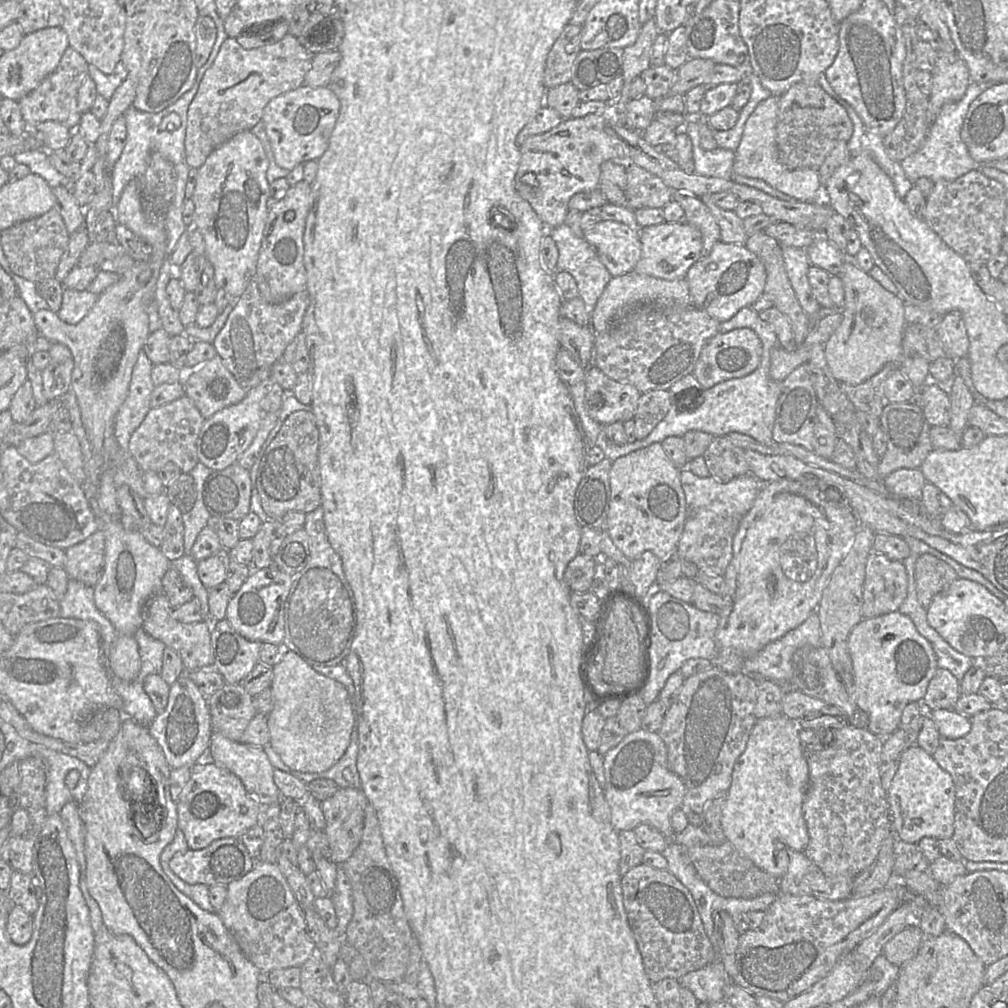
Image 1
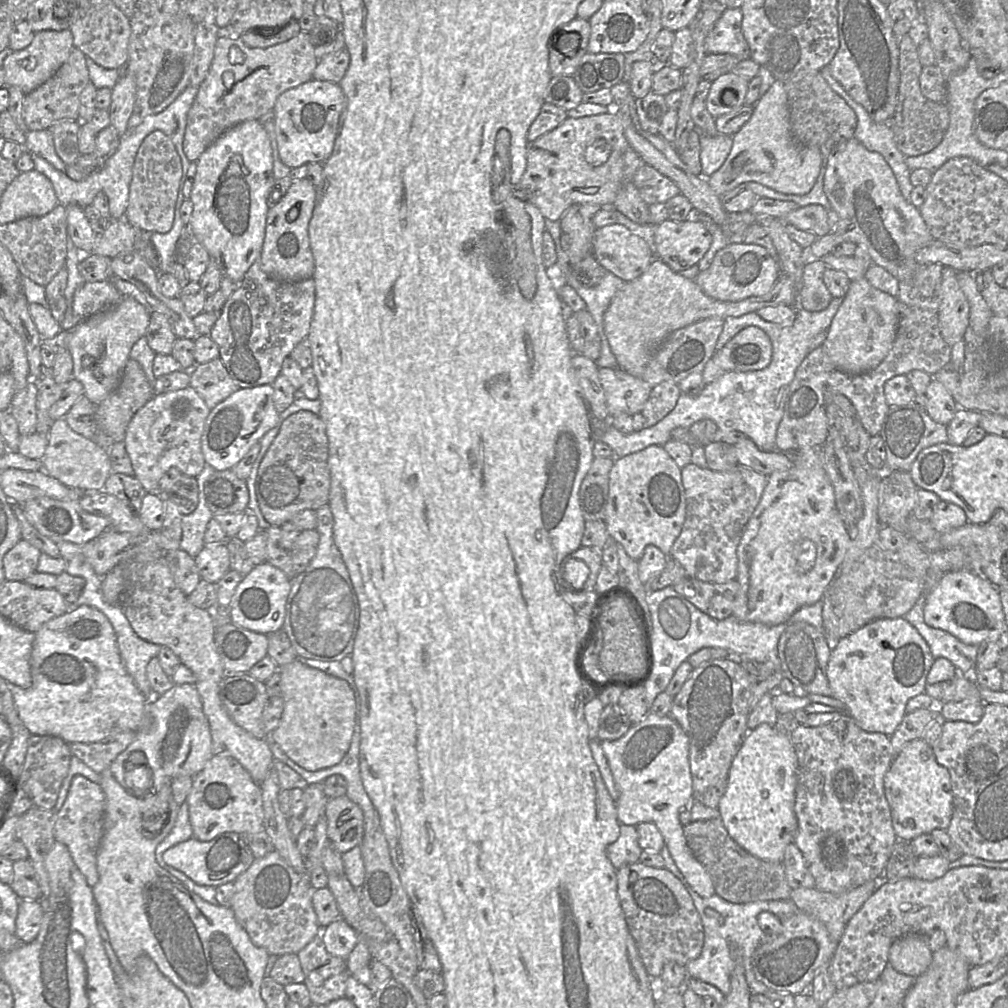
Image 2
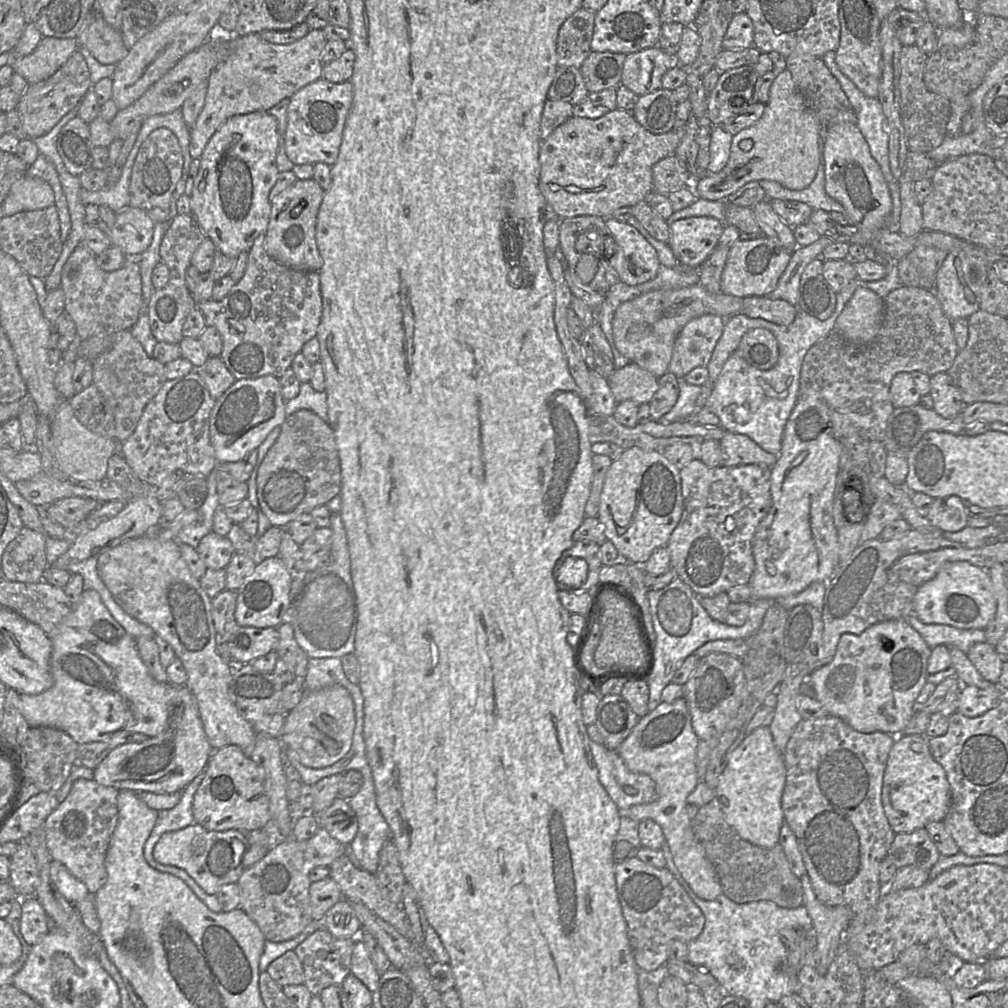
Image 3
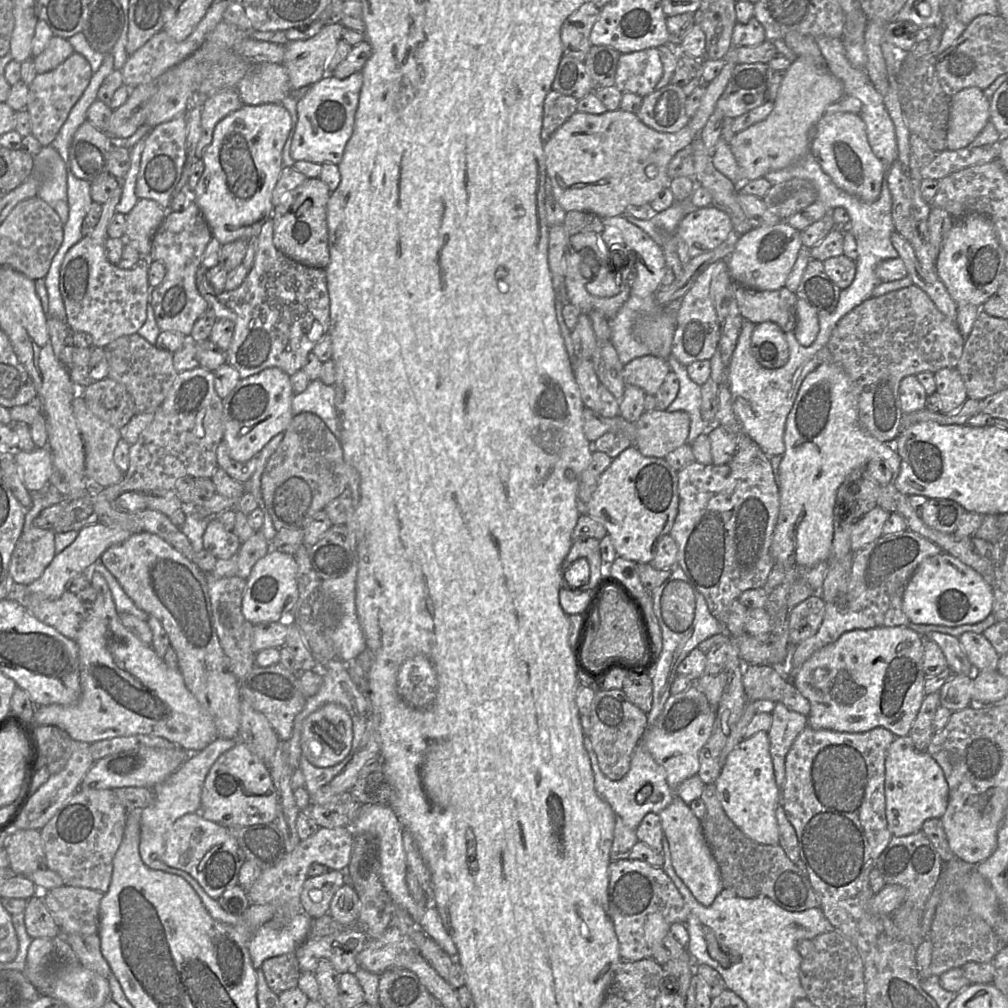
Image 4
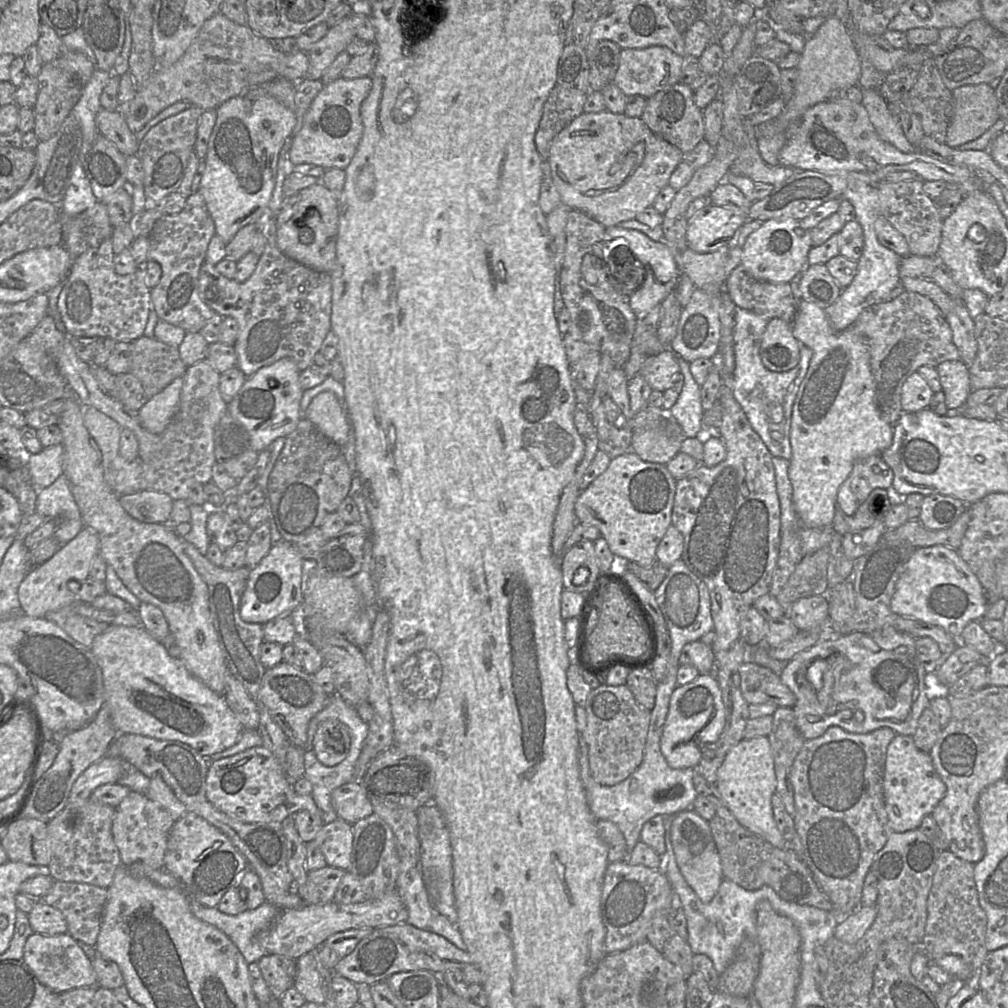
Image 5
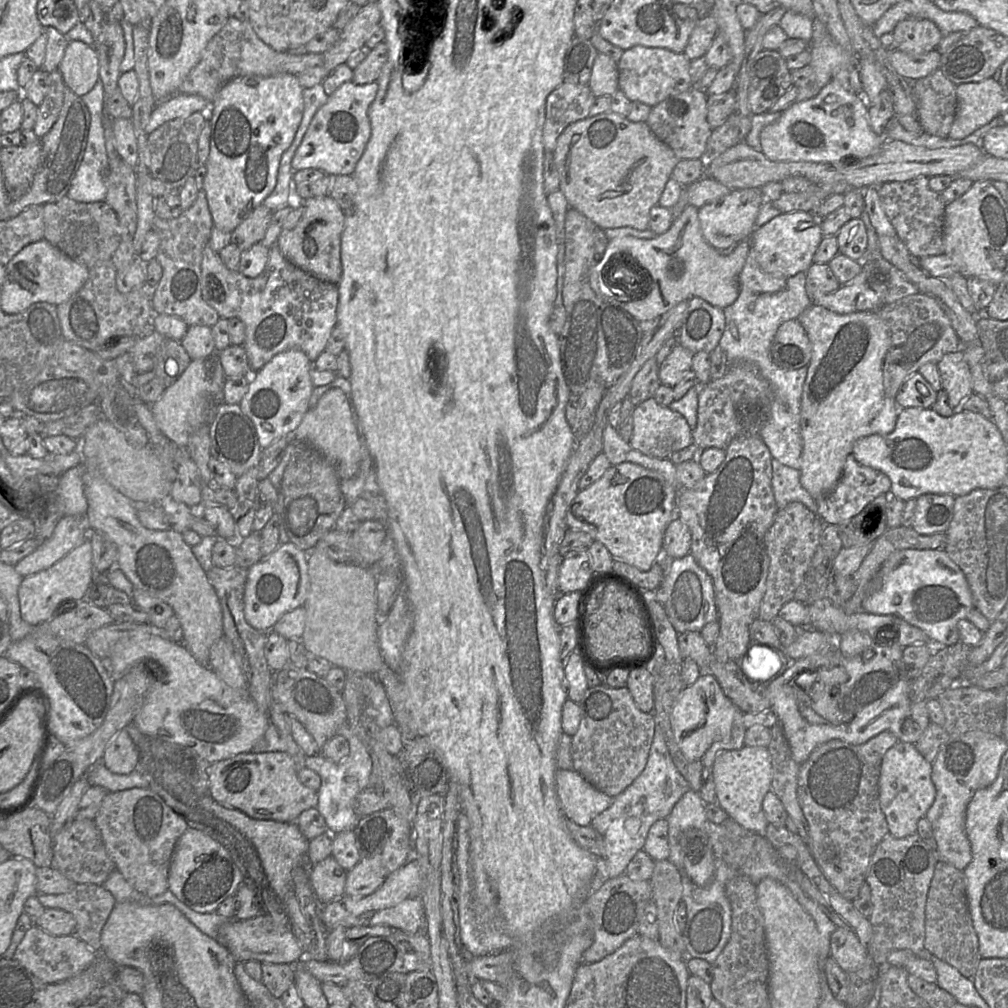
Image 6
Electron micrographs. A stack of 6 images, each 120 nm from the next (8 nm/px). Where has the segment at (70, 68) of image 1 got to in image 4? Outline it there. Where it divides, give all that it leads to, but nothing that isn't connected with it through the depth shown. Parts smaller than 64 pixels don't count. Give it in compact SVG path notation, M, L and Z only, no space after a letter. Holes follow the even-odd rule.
M74 52L55 69L37 74L29 85L26 111L31 120L31 135L42 146L49 146L54 141L72 107L88 87L92 75L88 60L83 55Z

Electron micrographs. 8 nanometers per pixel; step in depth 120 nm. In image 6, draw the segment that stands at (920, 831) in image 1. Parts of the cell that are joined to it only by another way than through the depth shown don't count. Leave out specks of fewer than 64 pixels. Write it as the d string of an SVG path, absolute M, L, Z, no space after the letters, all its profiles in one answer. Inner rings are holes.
M898 741L885 753L879 777L879 801L891 836L904 838L915 834L917 831L918 821L925 817L936 797L936 789L932 782L931 773L932 763L921 755L914 744Z

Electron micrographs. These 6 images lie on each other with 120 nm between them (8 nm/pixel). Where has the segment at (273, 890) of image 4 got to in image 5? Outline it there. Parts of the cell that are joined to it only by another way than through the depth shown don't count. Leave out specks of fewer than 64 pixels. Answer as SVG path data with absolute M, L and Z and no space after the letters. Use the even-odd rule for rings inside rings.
M340 818L325 821L312 841L320 848L329 866L349 870L353 849L353 827L350 823Z

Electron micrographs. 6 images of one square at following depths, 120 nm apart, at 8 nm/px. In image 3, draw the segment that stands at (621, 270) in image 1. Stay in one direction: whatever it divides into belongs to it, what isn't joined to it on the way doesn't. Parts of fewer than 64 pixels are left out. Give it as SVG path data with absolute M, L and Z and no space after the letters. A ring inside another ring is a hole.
M612 217L605 218L604 224L615 243L615 248L613 248L613 253L609 256L608 261L618 273L620 281L629 286L636 286L654 279L661 264L655 249L644 236L626 222L620 222Z

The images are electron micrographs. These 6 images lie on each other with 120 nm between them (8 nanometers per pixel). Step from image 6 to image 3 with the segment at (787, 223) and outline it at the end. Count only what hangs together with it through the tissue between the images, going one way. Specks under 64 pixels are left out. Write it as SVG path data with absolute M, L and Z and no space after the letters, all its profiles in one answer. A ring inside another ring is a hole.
M767 236L753 240L738 240L729 248L721 275L721 292L737 297L763 297L776 288L792 253Z

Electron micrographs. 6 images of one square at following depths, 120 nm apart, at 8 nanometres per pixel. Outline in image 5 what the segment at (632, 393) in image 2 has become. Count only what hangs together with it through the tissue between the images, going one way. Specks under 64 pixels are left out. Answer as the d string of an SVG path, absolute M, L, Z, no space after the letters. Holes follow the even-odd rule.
M670 348L648 356L638 372L654 390L665 391L671 386L672 376L680 372L677 358Z

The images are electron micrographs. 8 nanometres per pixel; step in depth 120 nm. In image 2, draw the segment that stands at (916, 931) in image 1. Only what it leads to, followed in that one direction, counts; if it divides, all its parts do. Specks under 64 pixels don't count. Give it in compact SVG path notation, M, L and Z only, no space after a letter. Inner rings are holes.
M910 933L892 943L888 960L900 973L918 977L930 966L932 953L924 934Z

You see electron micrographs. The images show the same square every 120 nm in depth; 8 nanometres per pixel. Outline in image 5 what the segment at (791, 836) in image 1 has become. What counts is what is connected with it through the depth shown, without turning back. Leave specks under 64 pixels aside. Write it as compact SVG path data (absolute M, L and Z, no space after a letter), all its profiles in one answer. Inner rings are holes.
M768 736L743 739L732 747L717 771L716 787L736 820L752 833L760 836L777 848L788 848L788 843L779 832L771 799L776 793L774 759Z

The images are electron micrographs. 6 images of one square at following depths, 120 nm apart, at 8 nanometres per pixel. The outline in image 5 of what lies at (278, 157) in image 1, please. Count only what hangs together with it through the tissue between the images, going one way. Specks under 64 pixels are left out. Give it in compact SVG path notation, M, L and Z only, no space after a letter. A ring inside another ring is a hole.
M370 76L354 79L340 77L325 84L304 115L302 128L296 135L289 152L291 165L313 164L325 170L332 168L345 170L363 134L360 108L371 88Z

